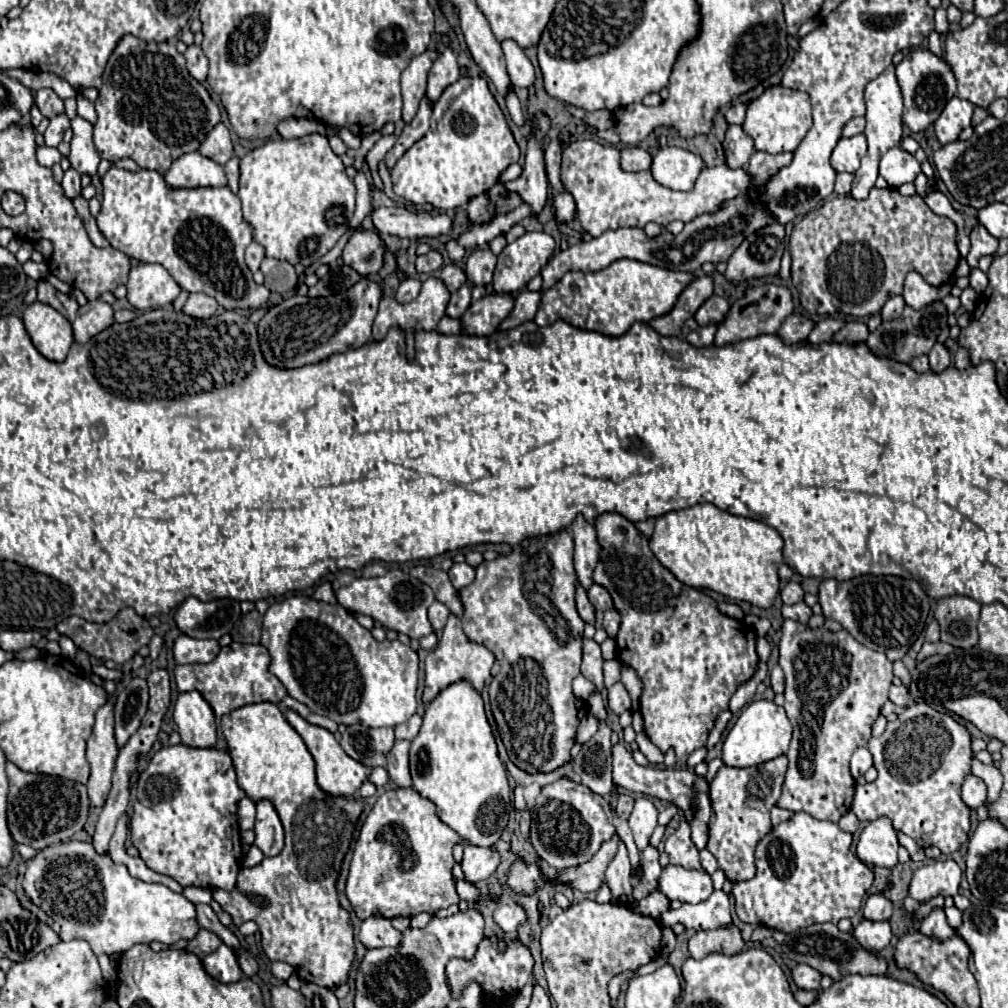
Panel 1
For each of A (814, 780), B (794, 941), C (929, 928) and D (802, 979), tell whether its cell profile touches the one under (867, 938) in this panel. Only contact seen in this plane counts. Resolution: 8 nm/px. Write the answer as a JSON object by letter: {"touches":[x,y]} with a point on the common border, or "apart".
{"A":"apart","B":{"touches":[862,944]},"C":"apart","D":"apart"}

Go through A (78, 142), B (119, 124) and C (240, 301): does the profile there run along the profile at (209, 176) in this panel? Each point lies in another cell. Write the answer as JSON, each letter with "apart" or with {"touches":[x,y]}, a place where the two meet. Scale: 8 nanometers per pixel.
{"A":"apart","B":{"touches":[178,158]},"C":{"touches":[189,187]}}

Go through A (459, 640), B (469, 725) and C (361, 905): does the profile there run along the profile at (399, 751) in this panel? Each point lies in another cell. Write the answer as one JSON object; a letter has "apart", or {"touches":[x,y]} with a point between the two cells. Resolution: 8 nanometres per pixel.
{"A":"apart","B":{"touches":[408,764]},"C":{"touches":[402,787]}}

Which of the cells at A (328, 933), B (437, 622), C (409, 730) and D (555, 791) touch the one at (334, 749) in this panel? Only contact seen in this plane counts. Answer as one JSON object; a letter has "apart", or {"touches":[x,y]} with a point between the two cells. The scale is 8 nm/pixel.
{"A":{"touches":[313,759]},"B":"apart","C":"apart","D":"apart"}

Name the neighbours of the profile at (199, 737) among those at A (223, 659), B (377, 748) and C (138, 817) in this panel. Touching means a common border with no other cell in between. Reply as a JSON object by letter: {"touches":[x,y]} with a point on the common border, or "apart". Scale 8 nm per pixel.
{"A":{"touches":[205,700]},"B":"apart","C":{"touches":[198,746]}}

